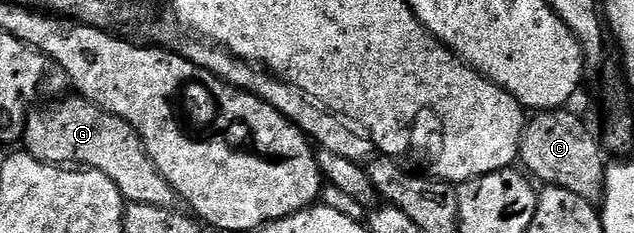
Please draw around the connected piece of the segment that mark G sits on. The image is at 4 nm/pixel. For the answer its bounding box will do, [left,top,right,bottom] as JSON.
[21,98,177,207]

